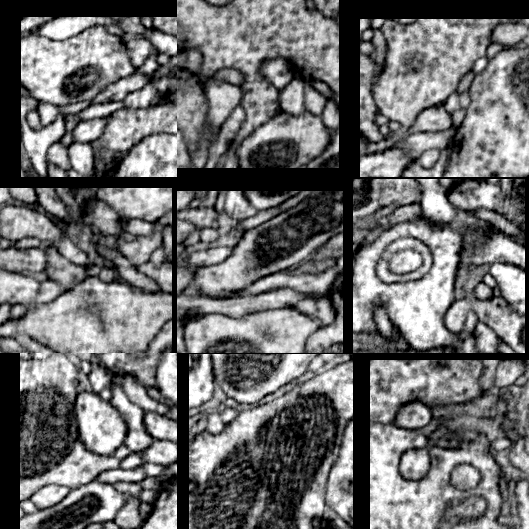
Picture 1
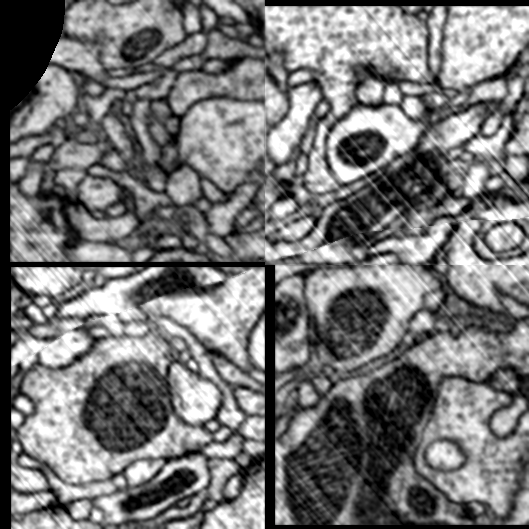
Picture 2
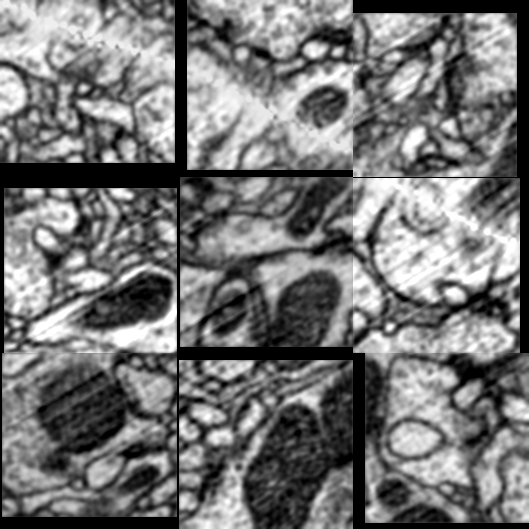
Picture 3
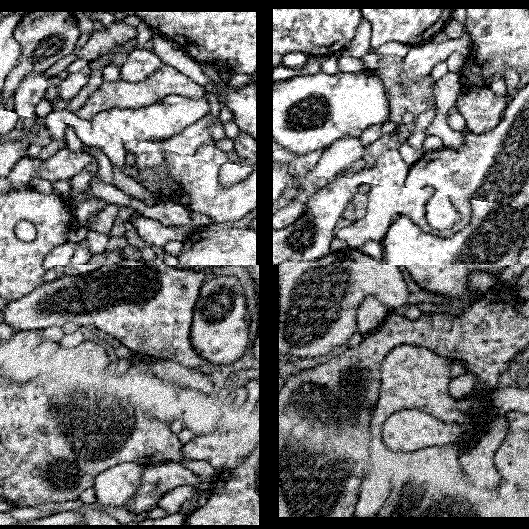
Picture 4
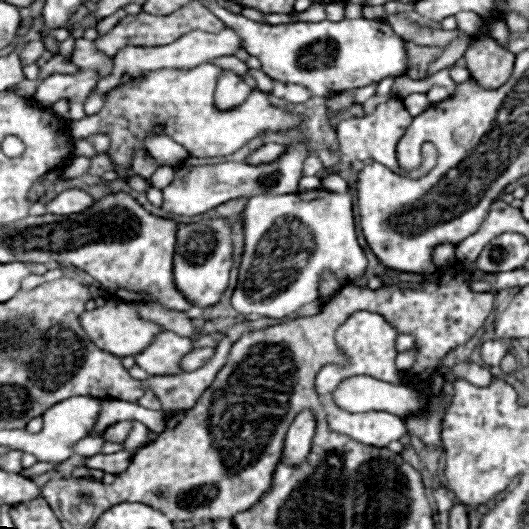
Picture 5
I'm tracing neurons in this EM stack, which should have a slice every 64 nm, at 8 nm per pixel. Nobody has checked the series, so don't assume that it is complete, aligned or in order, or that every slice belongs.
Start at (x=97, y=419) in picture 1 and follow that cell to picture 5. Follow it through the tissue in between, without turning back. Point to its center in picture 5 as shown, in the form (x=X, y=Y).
(x=115, y=328)

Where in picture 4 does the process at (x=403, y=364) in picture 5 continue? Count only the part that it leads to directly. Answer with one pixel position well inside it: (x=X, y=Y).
(x=463, y=385)

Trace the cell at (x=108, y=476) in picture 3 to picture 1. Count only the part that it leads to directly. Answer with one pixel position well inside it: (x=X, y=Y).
(x=45, y=498)

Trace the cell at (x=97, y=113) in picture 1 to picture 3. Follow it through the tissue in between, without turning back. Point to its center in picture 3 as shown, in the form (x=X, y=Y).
(x=28, y=50)

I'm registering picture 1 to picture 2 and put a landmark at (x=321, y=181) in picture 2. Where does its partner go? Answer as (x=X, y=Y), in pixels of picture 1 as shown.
(x=244, y=207)

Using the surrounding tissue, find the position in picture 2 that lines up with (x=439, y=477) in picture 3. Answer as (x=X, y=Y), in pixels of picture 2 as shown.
(x=469, y=497)

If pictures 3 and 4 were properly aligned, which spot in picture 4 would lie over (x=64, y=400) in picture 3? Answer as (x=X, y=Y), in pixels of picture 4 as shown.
(x=73, y=410)

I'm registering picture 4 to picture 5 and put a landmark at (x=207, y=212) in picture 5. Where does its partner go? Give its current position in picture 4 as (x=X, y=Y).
(x=226, y=266)

